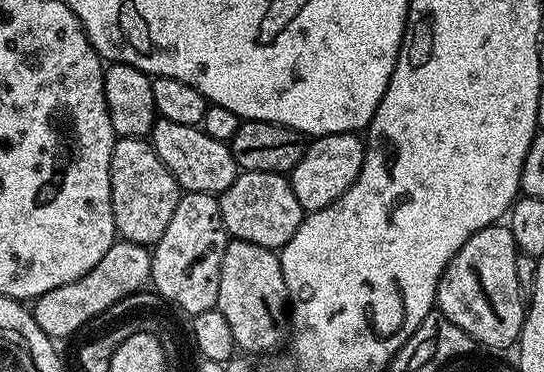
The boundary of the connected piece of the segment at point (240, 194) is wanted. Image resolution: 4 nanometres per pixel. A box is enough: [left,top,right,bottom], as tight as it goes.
[220,171,303,251]

